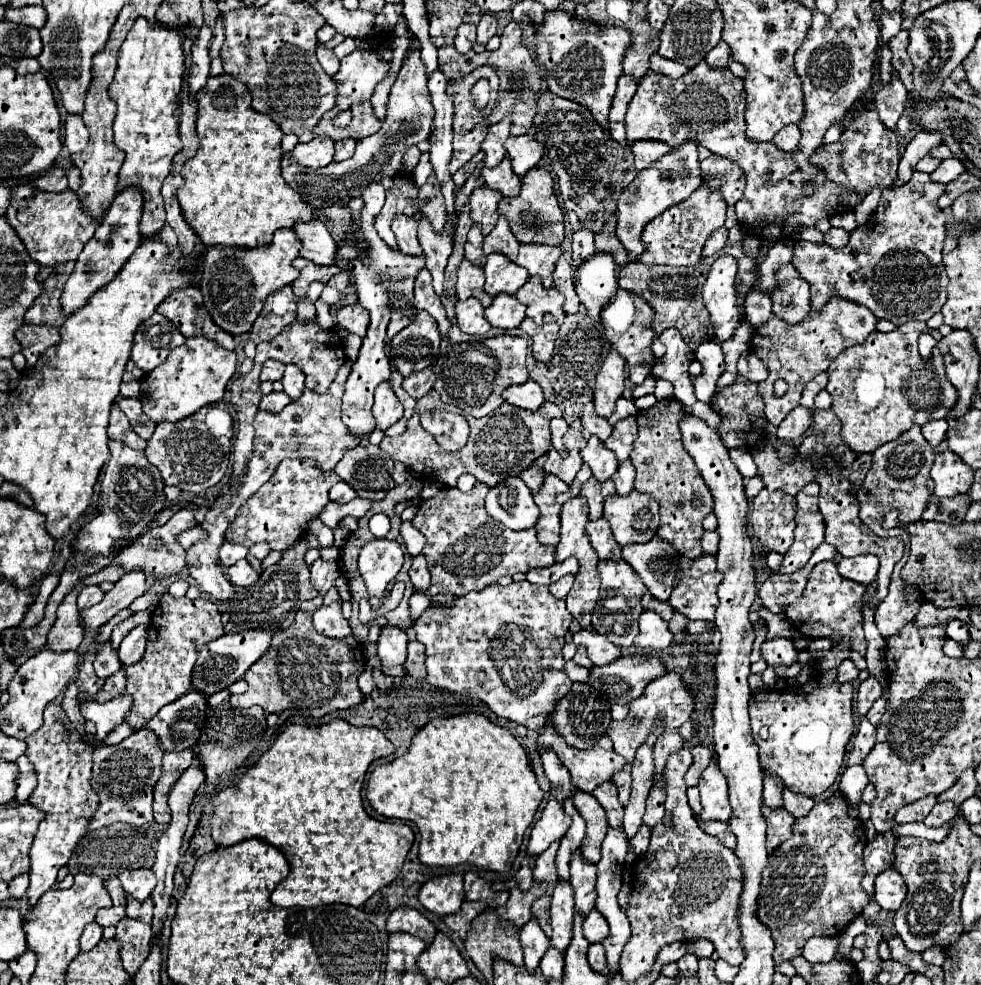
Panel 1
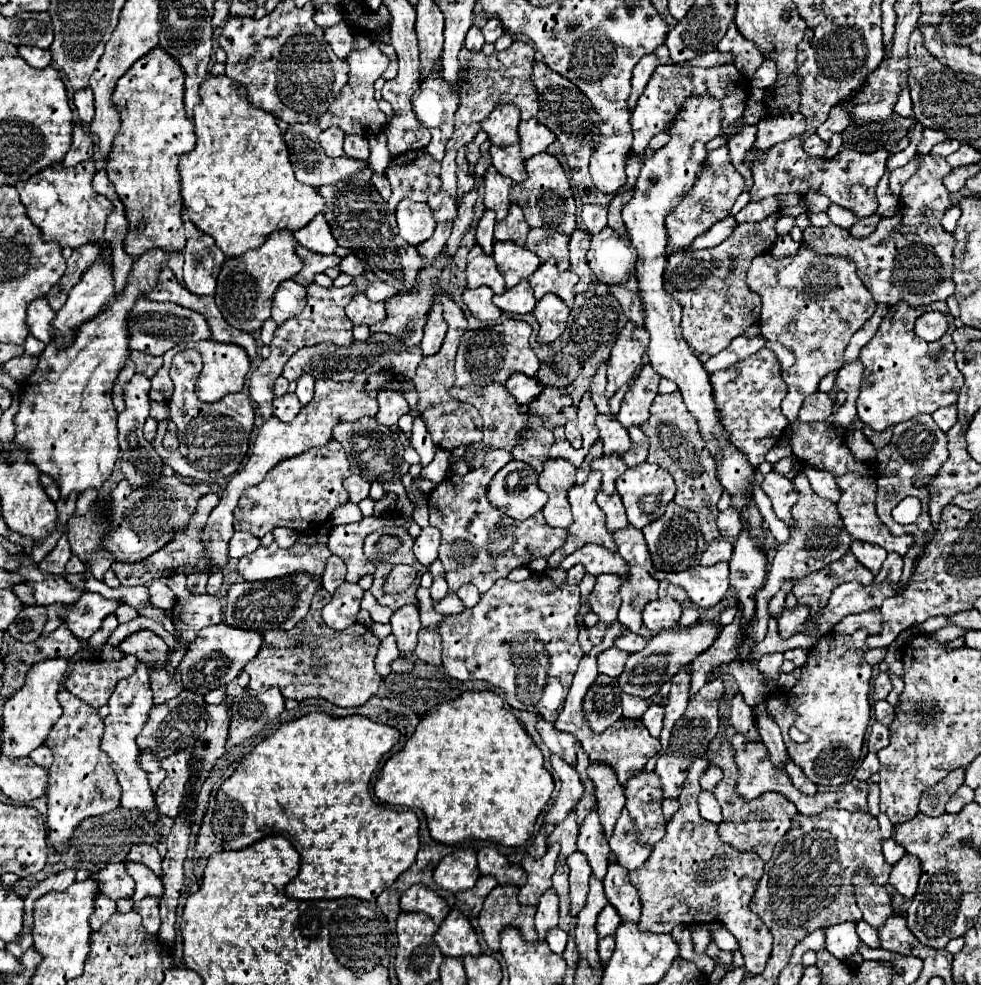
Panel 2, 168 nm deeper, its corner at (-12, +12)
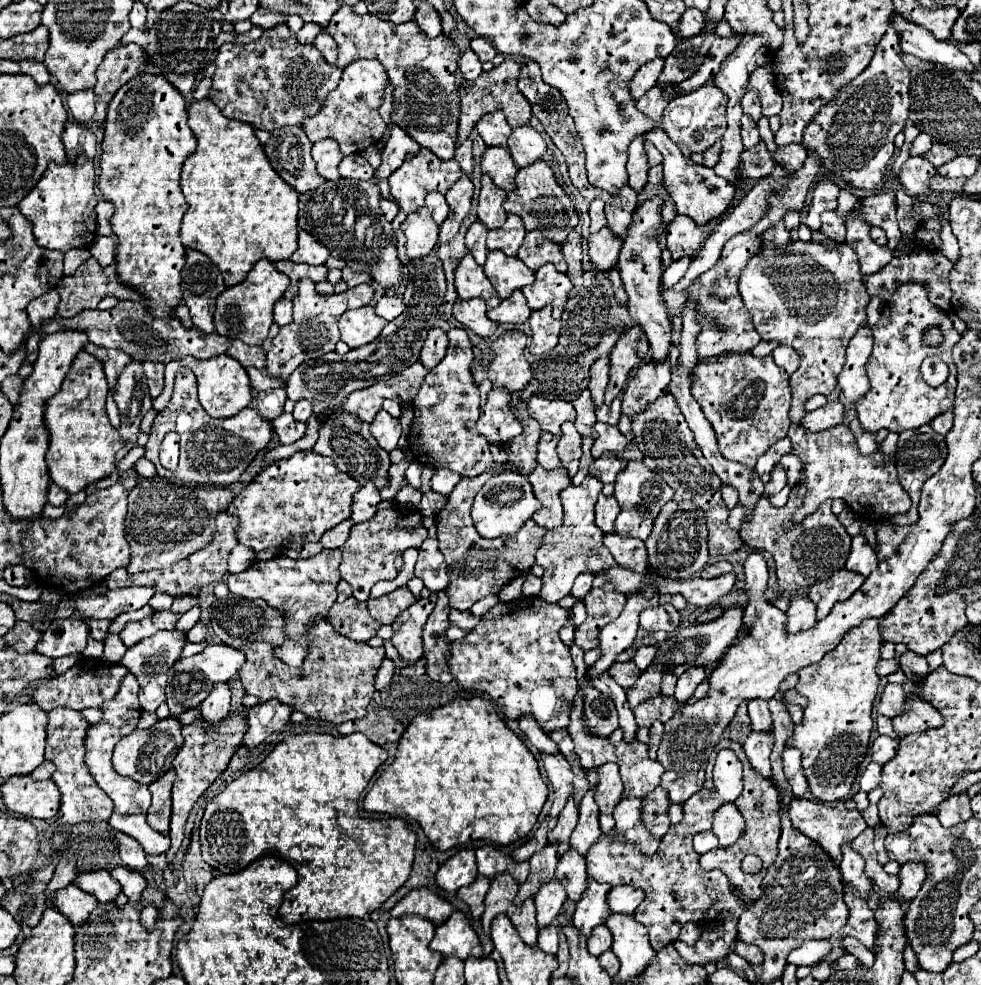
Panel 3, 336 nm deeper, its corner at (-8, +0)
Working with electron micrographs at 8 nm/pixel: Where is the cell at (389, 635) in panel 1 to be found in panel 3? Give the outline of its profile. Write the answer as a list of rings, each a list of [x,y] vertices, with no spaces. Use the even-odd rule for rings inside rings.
[[[432,594],[426,600],[422,598],[414,602],[410,608],[406,608],[392,624],[392,630],[394,630],[392,644],[398,650],[398,654],[410,664],[420,660],[422,656],[422,628],[434,604],[436,604],[436,594]]]

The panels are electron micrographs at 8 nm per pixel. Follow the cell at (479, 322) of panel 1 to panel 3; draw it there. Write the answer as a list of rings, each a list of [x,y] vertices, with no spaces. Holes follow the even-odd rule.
[[[482,298],[456,300],[454,302],[454,318],[482,338],[492,336],[498,328],[498,324],[486,316],[486,302]]]

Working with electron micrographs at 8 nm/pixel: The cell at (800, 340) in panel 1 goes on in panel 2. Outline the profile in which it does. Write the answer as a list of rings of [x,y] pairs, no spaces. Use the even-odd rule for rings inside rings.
[[[800,242],[800,250],[792,258],[772,258],[770,252],[756,256],[748,268],[746,284],[762,300],[762,336],[792,348],[796,354],[794,366],[782,372],[788,384],[782,412],[794,422],[804,398],[818,390],[820,380],[844,366],[844,350],[852,334],[874,314],[876,302],[860,282],[850,258],[820,256],[806,242]]]

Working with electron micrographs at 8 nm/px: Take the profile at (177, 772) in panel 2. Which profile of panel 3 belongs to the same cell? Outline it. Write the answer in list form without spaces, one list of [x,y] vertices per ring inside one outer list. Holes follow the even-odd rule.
[[[168,770],[162,778],[152,782],[148,788],[152,792],[152,804],[148,808],[148,824],[168,836],[170,814],[172,814],[172,784],[176,780],[176,772]]]

